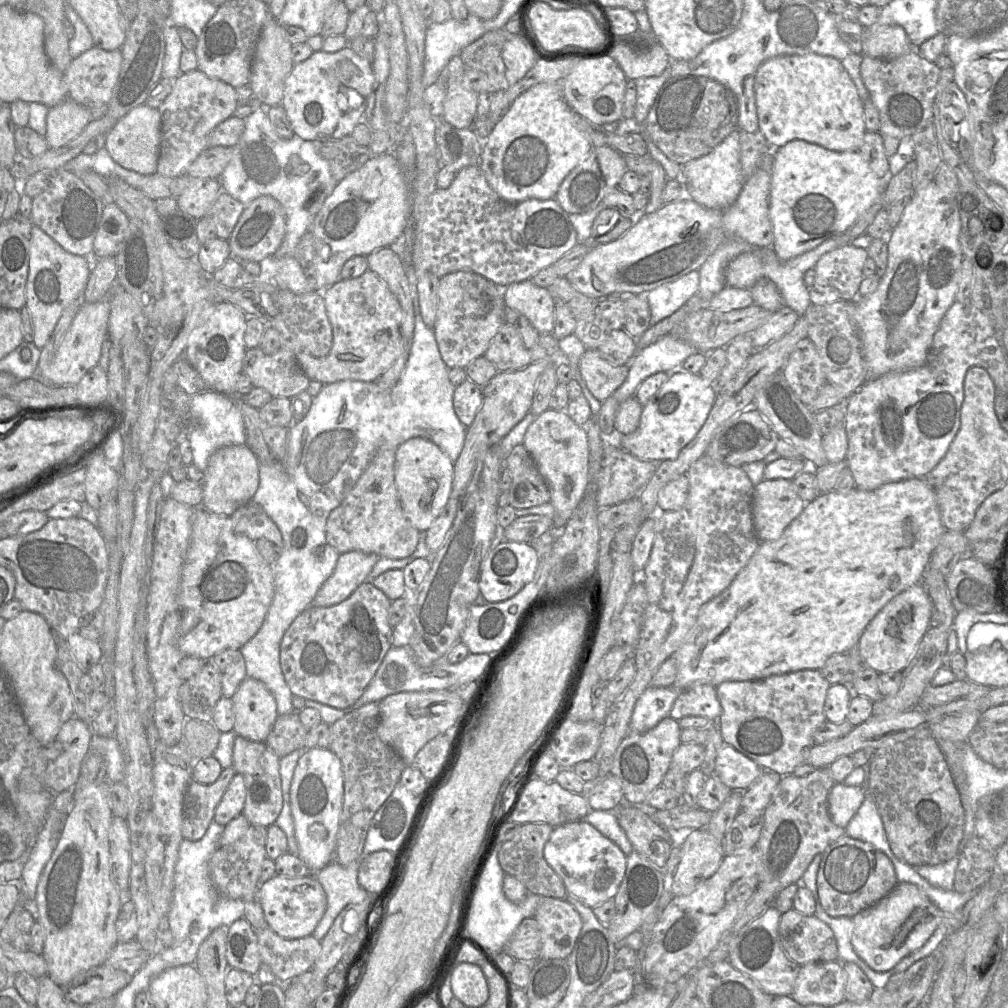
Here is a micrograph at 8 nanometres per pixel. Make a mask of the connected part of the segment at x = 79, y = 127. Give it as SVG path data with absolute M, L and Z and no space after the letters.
M71 99L50 107L45 138L49 148L59 148L76 138L92 120L90 110Z

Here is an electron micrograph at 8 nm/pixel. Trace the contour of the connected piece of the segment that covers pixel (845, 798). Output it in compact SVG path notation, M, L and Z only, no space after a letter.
M836 783L828 796L828 811L832 821L846 829L851 819L858 812L867 794L864 786L847 786Z

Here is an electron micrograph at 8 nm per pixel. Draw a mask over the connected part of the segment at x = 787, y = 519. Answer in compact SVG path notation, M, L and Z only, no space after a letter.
M763 480L755 486L753 519L761 542L775 541L805 508L792 480Z

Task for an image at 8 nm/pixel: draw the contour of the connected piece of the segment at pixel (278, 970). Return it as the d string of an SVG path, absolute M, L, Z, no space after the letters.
M269 927L256 931L259 945L259 953L263 967L268 968L280 983L287 983L313 968L313 965L321 952L321 941L312 936L300 939L284 939Z

